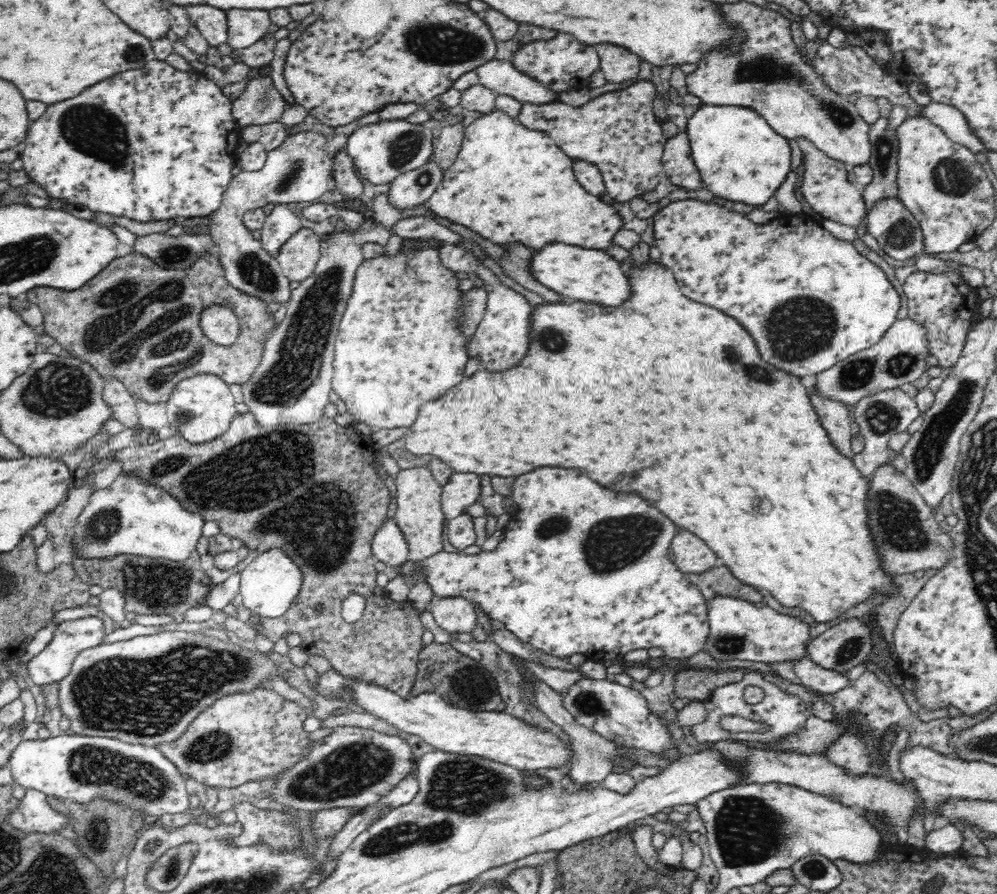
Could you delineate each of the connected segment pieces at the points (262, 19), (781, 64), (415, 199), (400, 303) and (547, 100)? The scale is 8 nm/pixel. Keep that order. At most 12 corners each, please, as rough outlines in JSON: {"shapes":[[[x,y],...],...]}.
{"shapes":[[[228,9],[228,42],[248,48],[268,36],[264,9]],[[728,4],[752,28],[744,60],[685,78],[704,105],[752,105],[784,136],[848,168],[871,124],[801,60],[790,20]],[[430,158],[391,182],[396,208],[424,204],[442,184],[444,167]],[[434,248],[366,259],[332,388],[408,429],[465,377],[458,279]],[[494,58],[473,71],[477,83],[523,103],[554,103],[553,91]]]}

